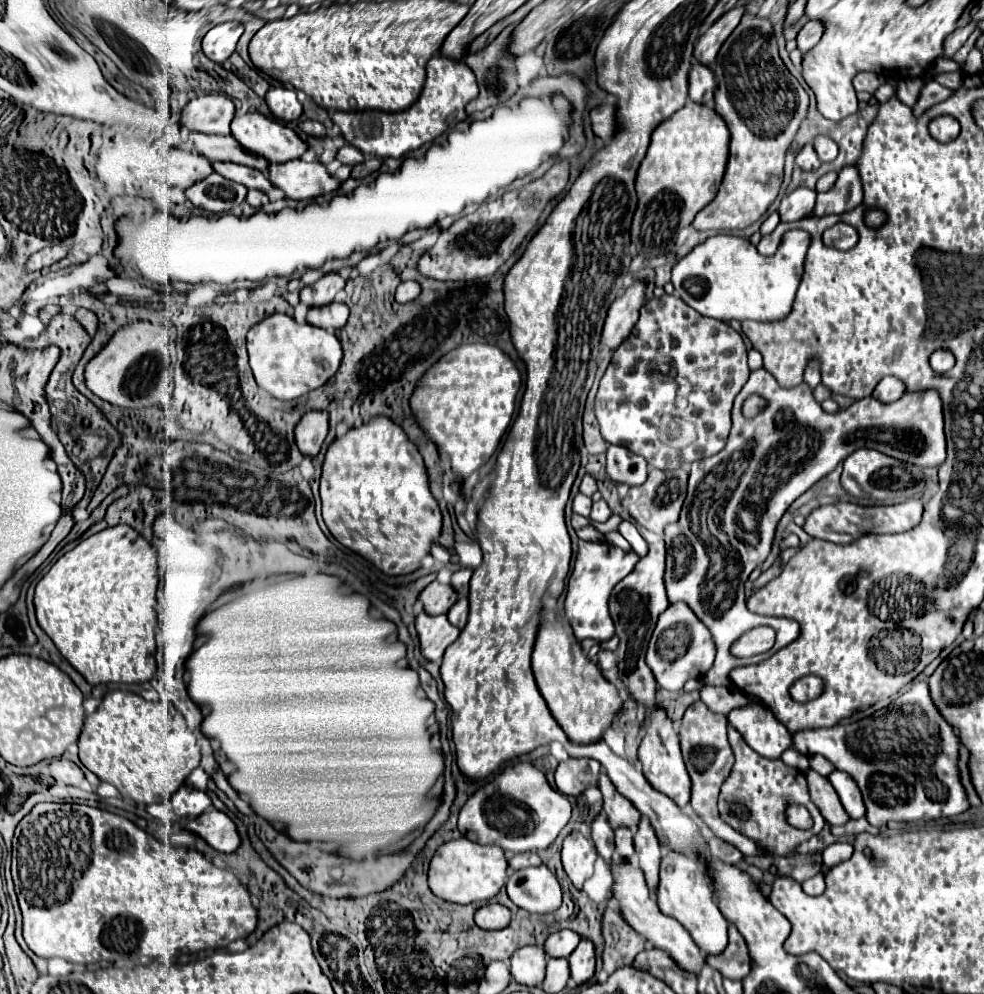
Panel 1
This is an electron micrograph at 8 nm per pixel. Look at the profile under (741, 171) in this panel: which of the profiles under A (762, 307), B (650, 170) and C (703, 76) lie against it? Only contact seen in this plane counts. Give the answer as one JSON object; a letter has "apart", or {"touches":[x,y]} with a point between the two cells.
{"A":{"touches":[722,231]},"B":{"touches":[725,164]},"C":{"touches":[716,85]}}

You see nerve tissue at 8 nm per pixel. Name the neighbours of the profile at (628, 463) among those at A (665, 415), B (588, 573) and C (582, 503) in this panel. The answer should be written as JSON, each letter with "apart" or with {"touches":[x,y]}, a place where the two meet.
{"A":{"touches":[630,450]},"B":"apart","C":"apart"}

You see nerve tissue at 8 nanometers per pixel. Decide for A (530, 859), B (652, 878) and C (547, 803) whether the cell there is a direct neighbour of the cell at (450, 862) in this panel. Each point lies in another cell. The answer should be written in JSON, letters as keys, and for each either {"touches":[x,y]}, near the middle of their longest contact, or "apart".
{"A":{"touches":[507,862]},"B":"apart","C":{"touches":[485,844]}}

